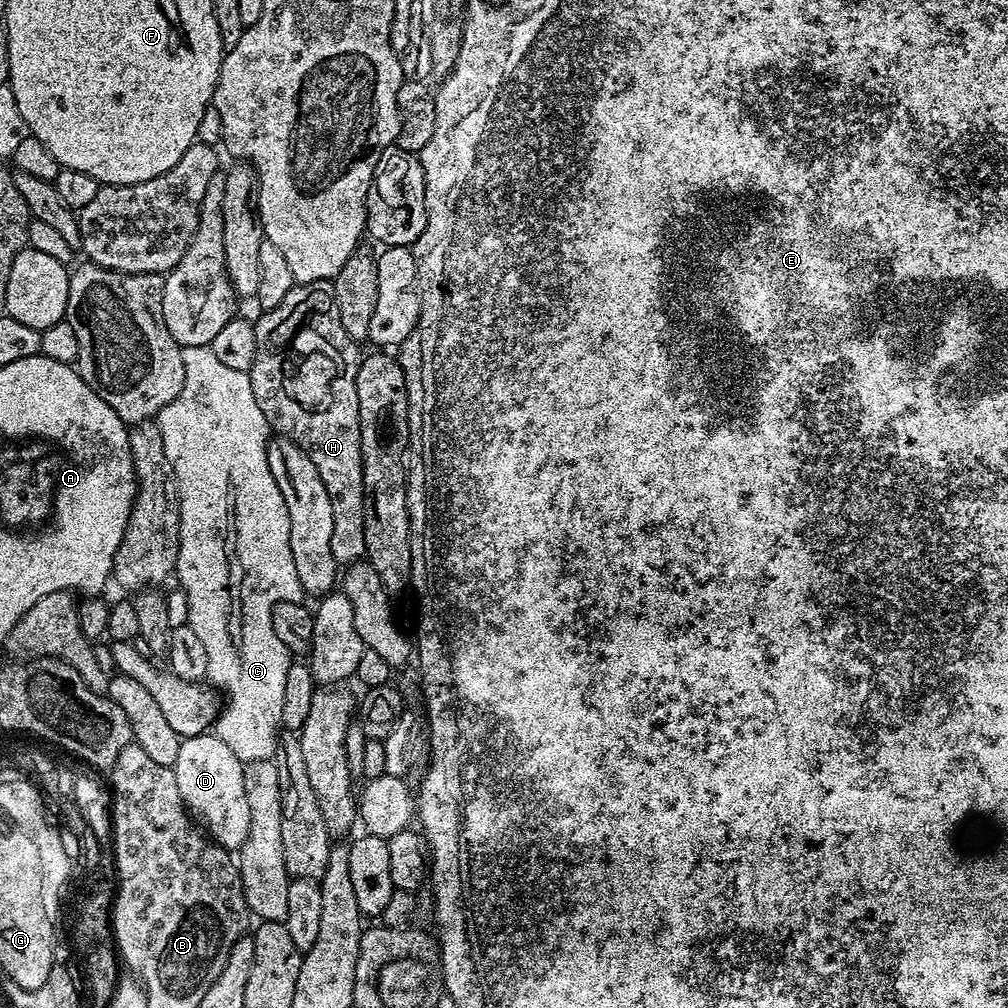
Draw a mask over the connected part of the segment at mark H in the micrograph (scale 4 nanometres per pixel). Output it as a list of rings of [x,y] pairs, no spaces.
[[[319,280],[318,282],[310,282],[309,284],[293,283],[290,294],[286,294],[286,298],[282,298],[282,302],[278,302],[278,306],[261,311],[260,317],[255,317],[254,323],[254,342],[256,349],[254,350],[254,362],[252,364],[260,364],[260,382],[264,382],[264,368],[270,364],[272,358],[276,358],[278,354],[280,360],[286,364],[288,368],[288,376],[292,376],[290,380],[302,380],[302,376],[298,376],[298,368],[292,364],[292,350],[294,352],[304,352],[304,350],[316,350],[328,354],[332,360],[336,360],[336,366],[340,366],[340,362],[344,362],[344,374],[340,380],[336,380],[334,386],[334,394],[332,394],[332,406],[328,414],[322,414],[324,418],[308,418],[308,420],[318,420],[318,422],[304,422],[304,414],[300,418],[278,418],[278,426],[282,430],[296,430],[296,442],[305,454],[310,458],[310,462],[314,462],[314,467],[318,470],[318,478],[322,478],[322,486],[326,486],[326,494],[330,494],[330,507],[334,510],[334,530],[330,533],[330,554],[334,554],[337,565],[347,566],[355,564],[365,559],[364,551],[366,550],[366,526],[364,525],[364,479],[362,478],[362,442],[360,441],[360,419],[358,418],[358,386],[356,379],[358,378],[358,370],[362,359],[362,352],[359,352],[357,341],[351,340],[346,334],[346,330],[342,330],[342,324],[332,324],[334,328],[334,342],[314,342],[314,346],[302,346],[302,334],[296,334],[286,322],[282,320],[304,320],[306,316],[302,314],[310,314],[310,320],[330,320],[330,318],[338,318],[332,316],[332,306],[335,301],[332,298],[332,286],[329,281]]]

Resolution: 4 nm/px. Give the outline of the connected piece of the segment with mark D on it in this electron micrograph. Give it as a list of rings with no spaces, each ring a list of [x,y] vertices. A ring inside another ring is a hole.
[[[215,734],[186,736],[180,741],[180,745],[178,746],[178,762],[171,770],[174,775],[176,775],[176,781],[178,782],[178,794],[182,794],[184,807],[188,809],[189,813],[191,813],[197,821],[199,821],[202,825],[203,831],[207,833],[207,835],[211,837],[215,843],[219,844],[221,848],[239,850],[239,848],[241,848],[241,846],[246,842],[246,834],[250,834],[250,806],[246,803],[246,786],[242,783],[242,778],[244,777],[244,764],[240,759],[238,759],[238,757],[236,757],[234,750],[230,750],[230,746],[226,746],[226,742],[222,742],[222,738],[218,738]]]

